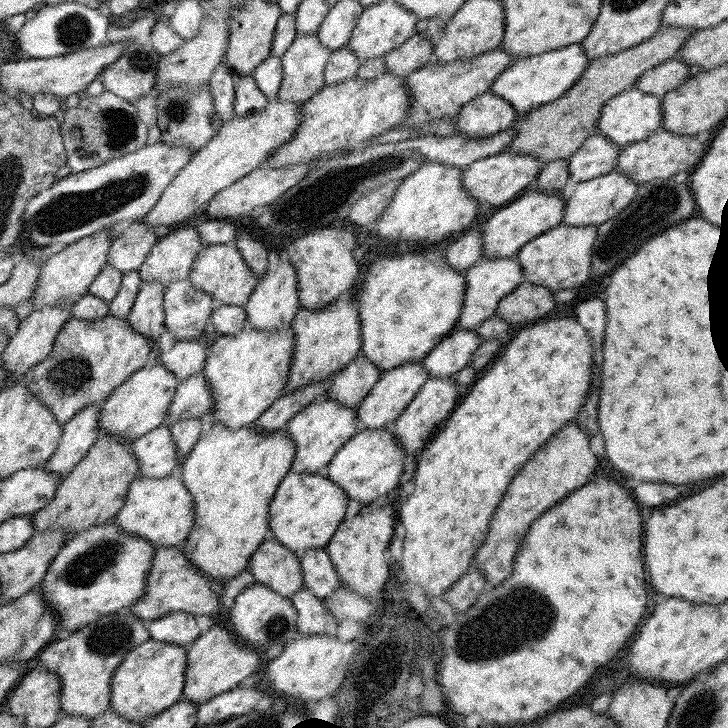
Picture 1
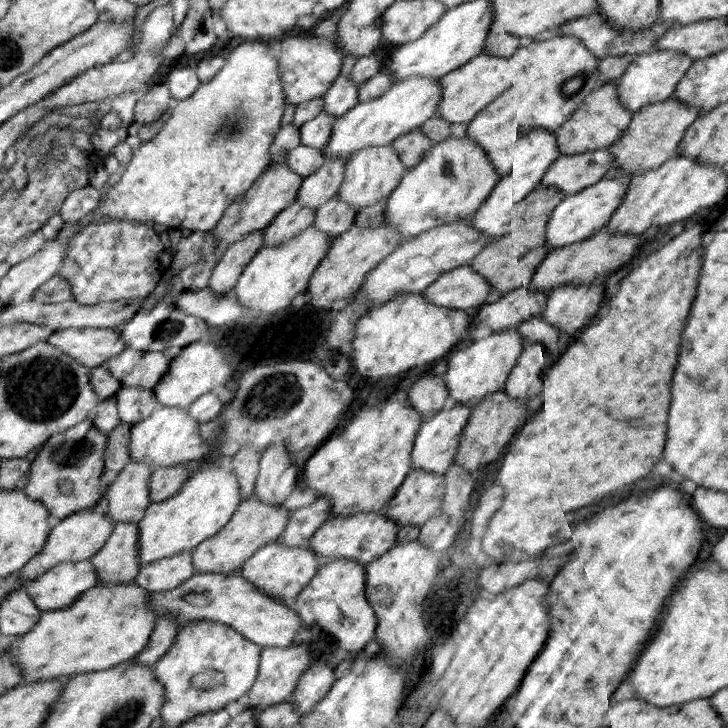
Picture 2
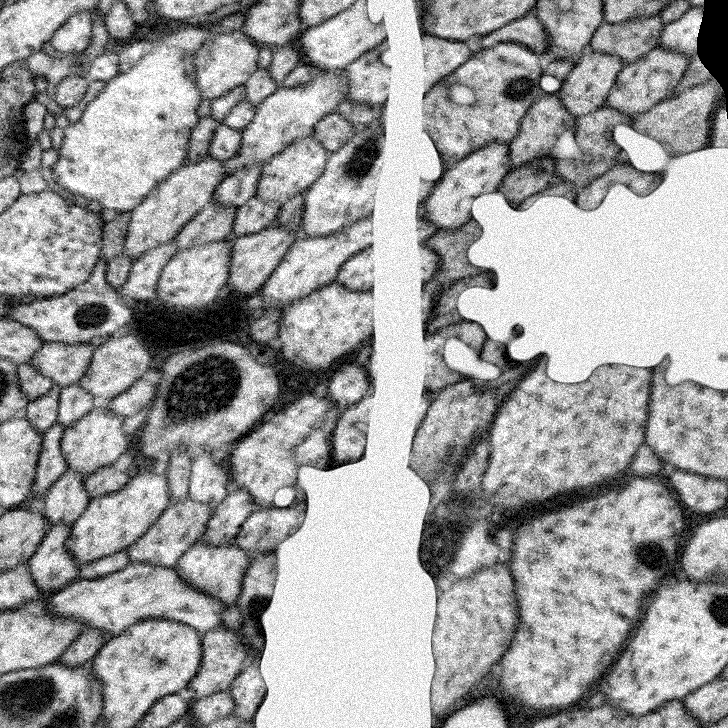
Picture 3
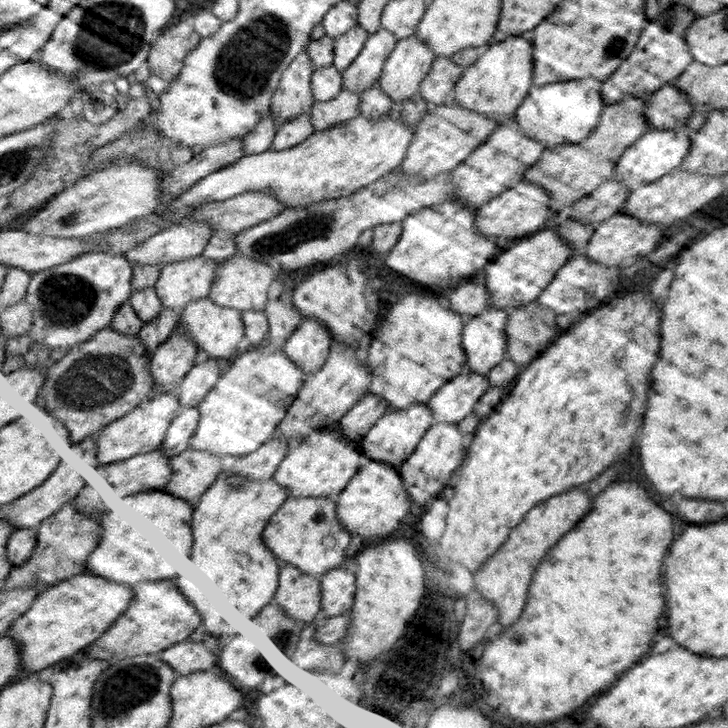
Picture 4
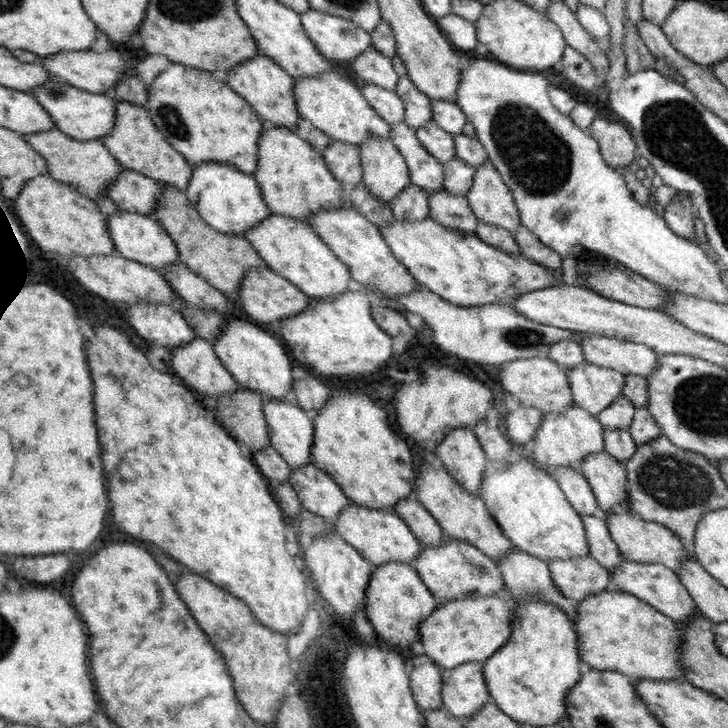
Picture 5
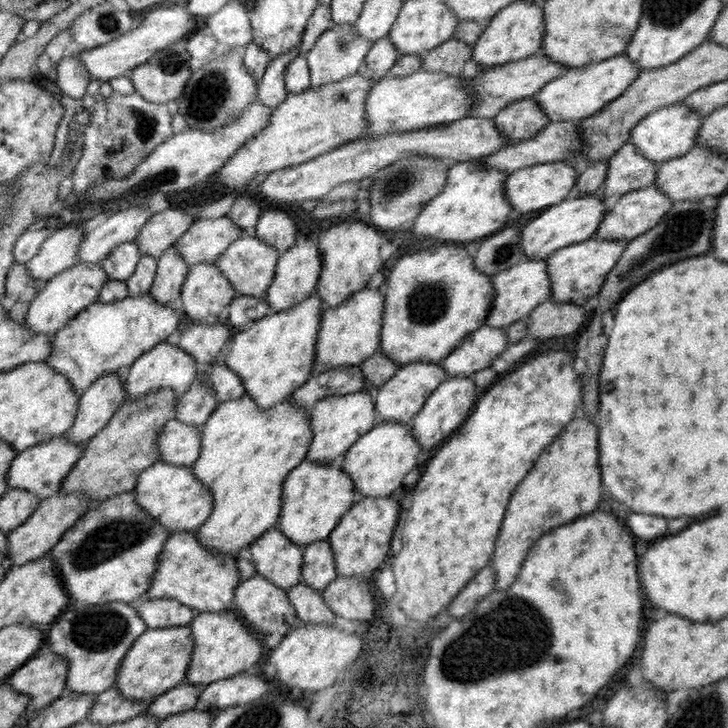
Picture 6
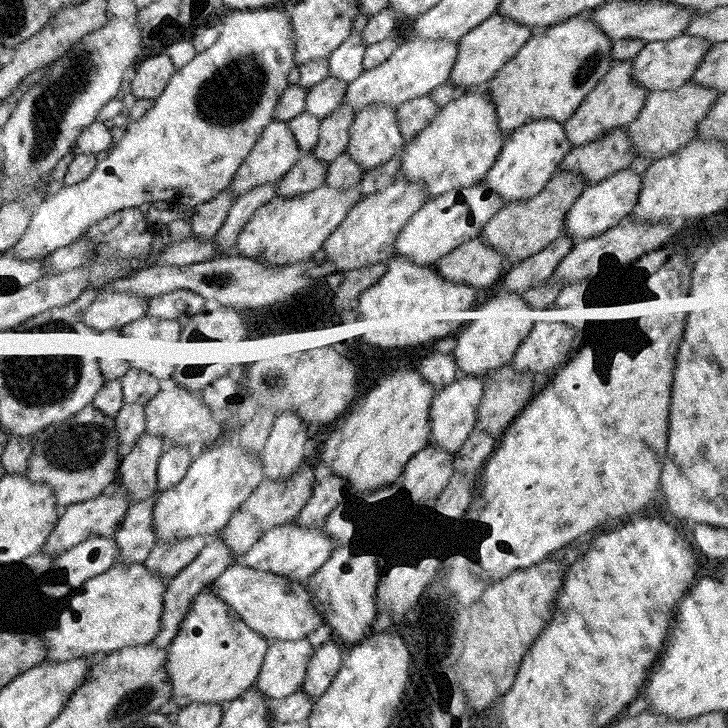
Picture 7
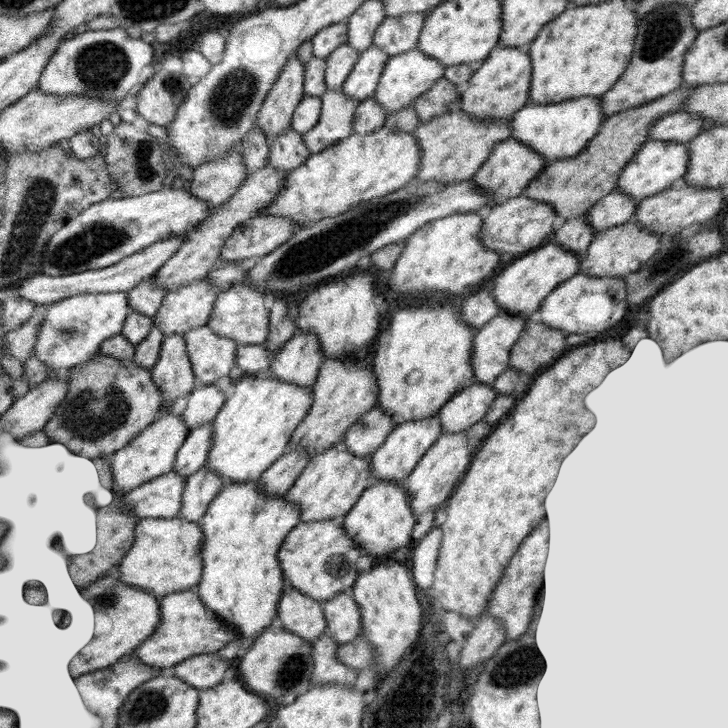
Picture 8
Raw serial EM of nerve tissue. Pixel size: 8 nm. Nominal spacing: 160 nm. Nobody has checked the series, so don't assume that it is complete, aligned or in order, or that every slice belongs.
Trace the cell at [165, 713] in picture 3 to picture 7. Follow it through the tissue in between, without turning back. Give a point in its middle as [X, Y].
[198, 718]

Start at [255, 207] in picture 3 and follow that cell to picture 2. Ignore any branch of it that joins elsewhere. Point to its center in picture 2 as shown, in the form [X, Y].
[336, 217]

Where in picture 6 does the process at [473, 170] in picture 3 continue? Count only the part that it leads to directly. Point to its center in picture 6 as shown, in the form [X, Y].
[580, 93]

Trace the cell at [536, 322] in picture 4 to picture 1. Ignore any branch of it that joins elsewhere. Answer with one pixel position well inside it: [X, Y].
[527, 301]

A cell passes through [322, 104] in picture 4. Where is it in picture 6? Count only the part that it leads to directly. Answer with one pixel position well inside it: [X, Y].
[339, 52]

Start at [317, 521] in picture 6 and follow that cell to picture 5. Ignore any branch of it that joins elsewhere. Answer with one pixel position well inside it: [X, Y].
[466, 630]

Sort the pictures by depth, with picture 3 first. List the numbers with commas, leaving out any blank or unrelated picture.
3, 2, 7, 5, 4, 8, 1, 6

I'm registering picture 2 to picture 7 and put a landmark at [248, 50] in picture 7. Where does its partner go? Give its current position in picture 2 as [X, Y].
[250, 76]

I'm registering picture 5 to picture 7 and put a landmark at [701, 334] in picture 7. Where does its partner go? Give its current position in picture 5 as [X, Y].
[60, 368]

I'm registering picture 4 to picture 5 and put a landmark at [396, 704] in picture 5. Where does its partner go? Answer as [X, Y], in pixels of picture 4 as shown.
[358, 621]

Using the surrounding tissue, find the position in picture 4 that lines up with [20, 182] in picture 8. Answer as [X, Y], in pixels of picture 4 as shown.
[32, 138]

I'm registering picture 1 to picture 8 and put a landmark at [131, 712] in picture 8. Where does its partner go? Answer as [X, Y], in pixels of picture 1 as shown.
[109, 683]

